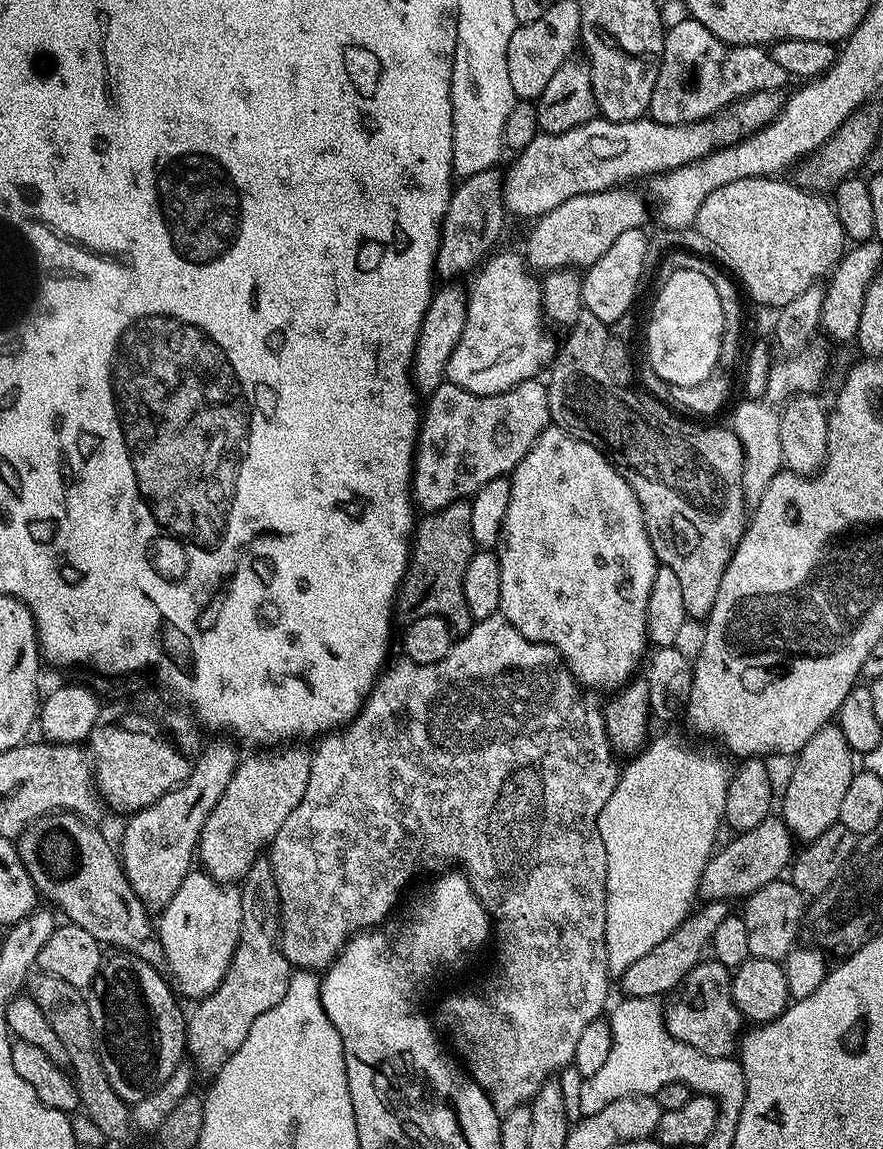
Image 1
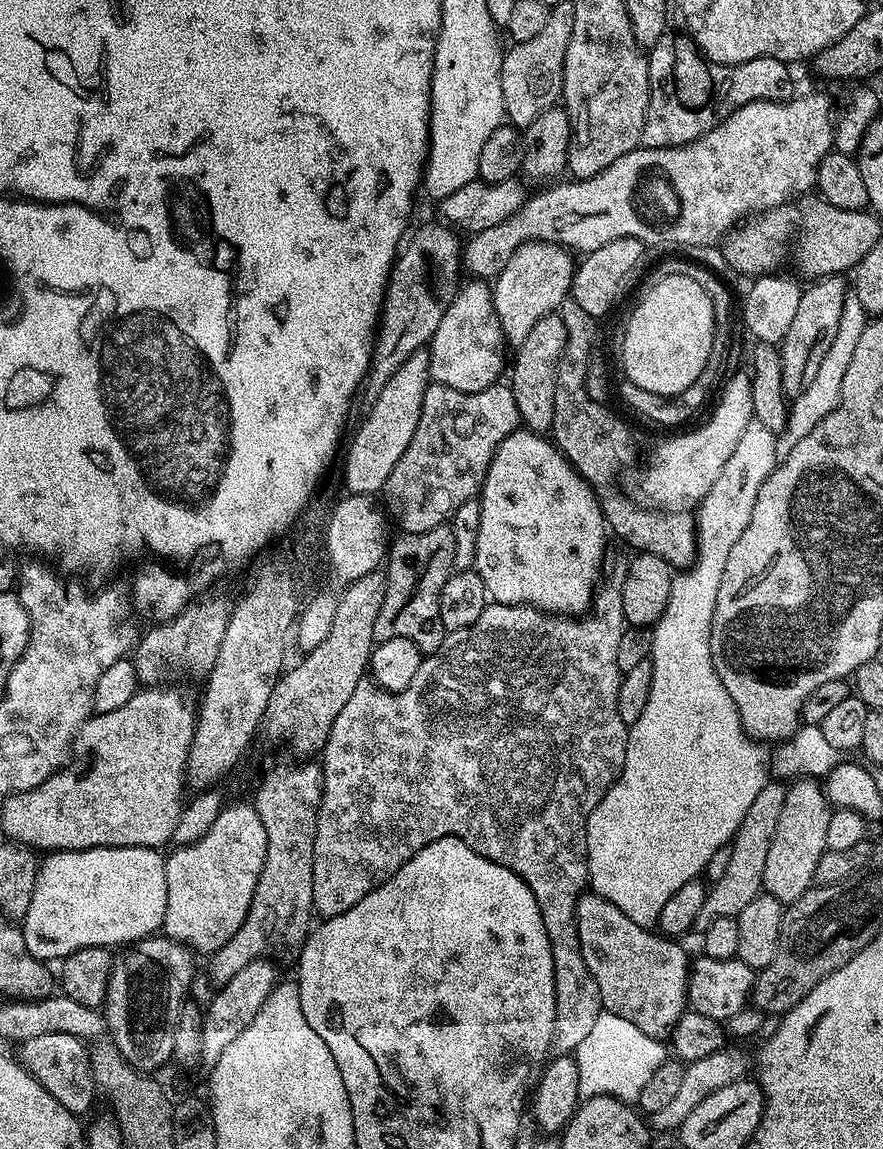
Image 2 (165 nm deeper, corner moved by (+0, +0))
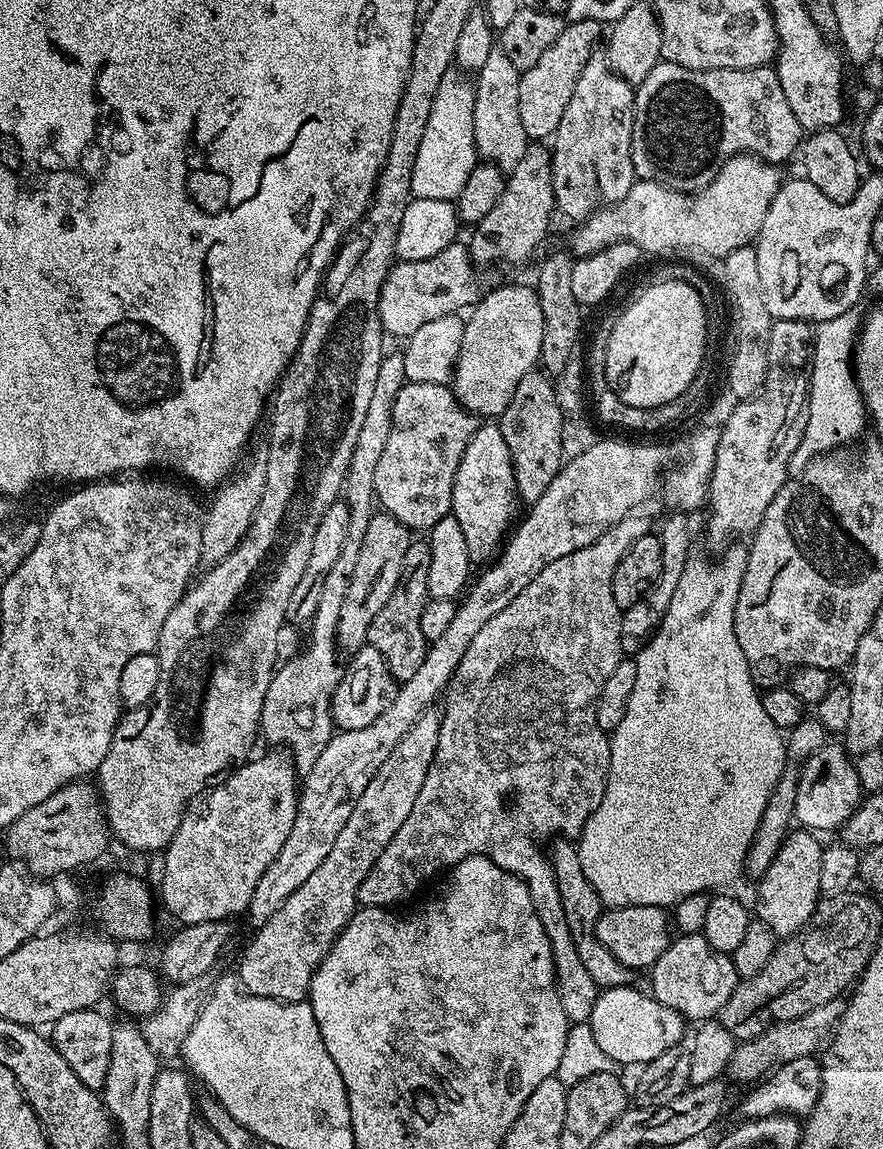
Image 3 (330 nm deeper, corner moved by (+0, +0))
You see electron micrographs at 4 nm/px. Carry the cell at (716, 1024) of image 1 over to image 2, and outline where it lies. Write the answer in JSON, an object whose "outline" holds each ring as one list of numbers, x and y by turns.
{"outline":[[586,890,578,898,575,922,582,958,598,986,601,1009,610,1014,618,1014,618,1018,626,1018,626,1022,634,1022,642,1034,653,1036,655,1040,671,1037,673,1028,689,1007,690,955,687,950,675,939,655,931,652,933,645,925,626,918,626,914,622,914,614,902,591,890]]}

